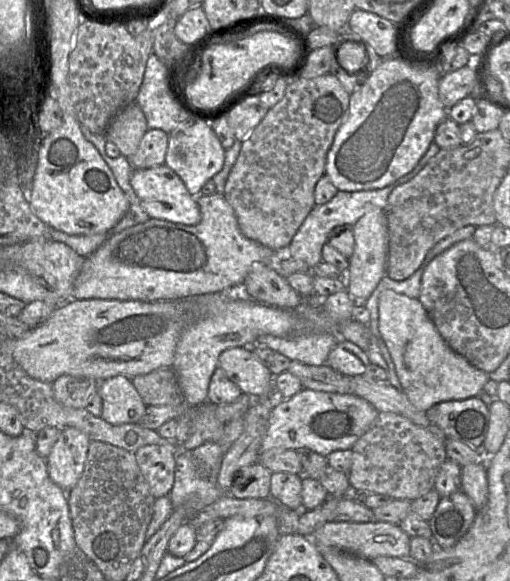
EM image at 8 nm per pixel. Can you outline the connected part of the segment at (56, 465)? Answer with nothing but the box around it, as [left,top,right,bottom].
[45,427,90,492]

